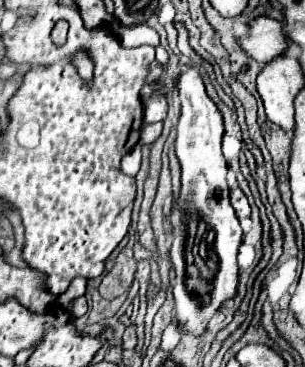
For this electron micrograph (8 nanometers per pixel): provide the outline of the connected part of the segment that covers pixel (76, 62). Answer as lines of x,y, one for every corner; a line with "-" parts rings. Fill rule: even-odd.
86,49
78,51
74,57
72,57
72,65
76,67
78,75
82,79
92,79
92,71
94,71
94,61
90,57
90,53

